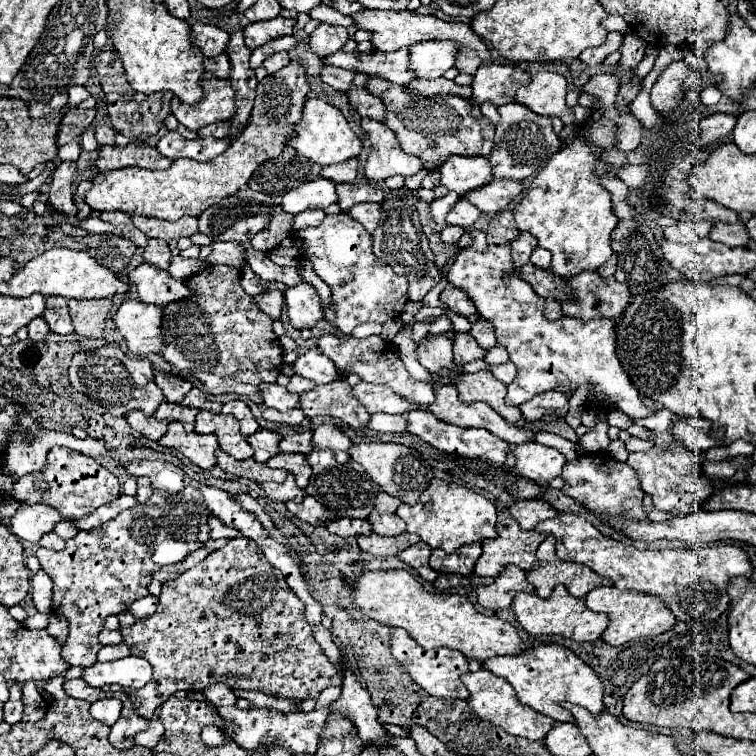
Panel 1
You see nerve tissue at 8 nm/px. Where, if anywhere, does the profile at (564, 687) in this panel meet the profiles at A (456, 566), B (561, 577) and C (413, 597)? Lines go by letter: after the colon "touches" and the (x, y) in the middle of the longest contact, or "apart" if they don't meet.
A: apart
B: apart
C: touches (505, 655)

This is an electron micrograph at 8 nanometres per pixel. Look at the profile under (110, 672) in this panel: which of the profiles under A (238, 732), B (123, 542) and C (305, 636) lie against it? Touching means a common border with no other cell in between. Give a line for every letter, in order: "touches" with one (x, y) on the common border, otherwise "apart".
A: apart
B: touches (89, 665)
C: touches (150, 670)

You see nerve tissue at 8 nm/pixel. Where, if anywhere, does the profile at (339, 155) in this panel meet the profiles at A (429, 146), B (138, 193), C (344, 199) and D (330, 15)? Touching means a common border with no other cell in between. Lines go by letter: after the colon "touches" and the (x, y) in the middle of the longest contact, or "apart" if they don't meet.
A: apart
B: touches (298, 121)
C: apart
D: apart

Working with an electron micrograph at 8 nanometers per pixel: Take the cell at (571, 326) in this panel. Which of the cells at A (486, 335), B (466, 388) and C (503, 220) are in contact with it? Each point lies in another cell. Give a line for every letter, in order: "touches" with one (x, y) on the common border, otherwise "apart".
A: touches (493, 327)
B: touches (504, 399)
C: touches (499, 244)

